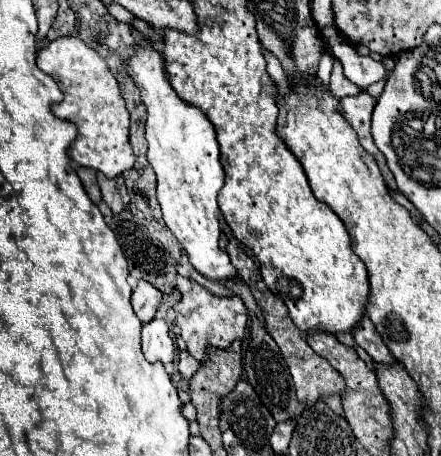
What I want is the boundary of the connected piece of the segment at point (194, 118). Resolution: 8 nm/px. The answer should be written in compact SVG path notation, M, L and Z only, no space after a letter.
M139 49L127 61L127 73L133 77L141 91L141 99L147 105L147 159L157 175L157 201L167 227L185 249L191 265L203 277L219 283L237 279L239 275L231 265L229 255L219 247L221 233L227 229L221 221L217 203L217 195L225 185L225 171L213 125L199 109L177 97L165 77L163 59L157 49Z

